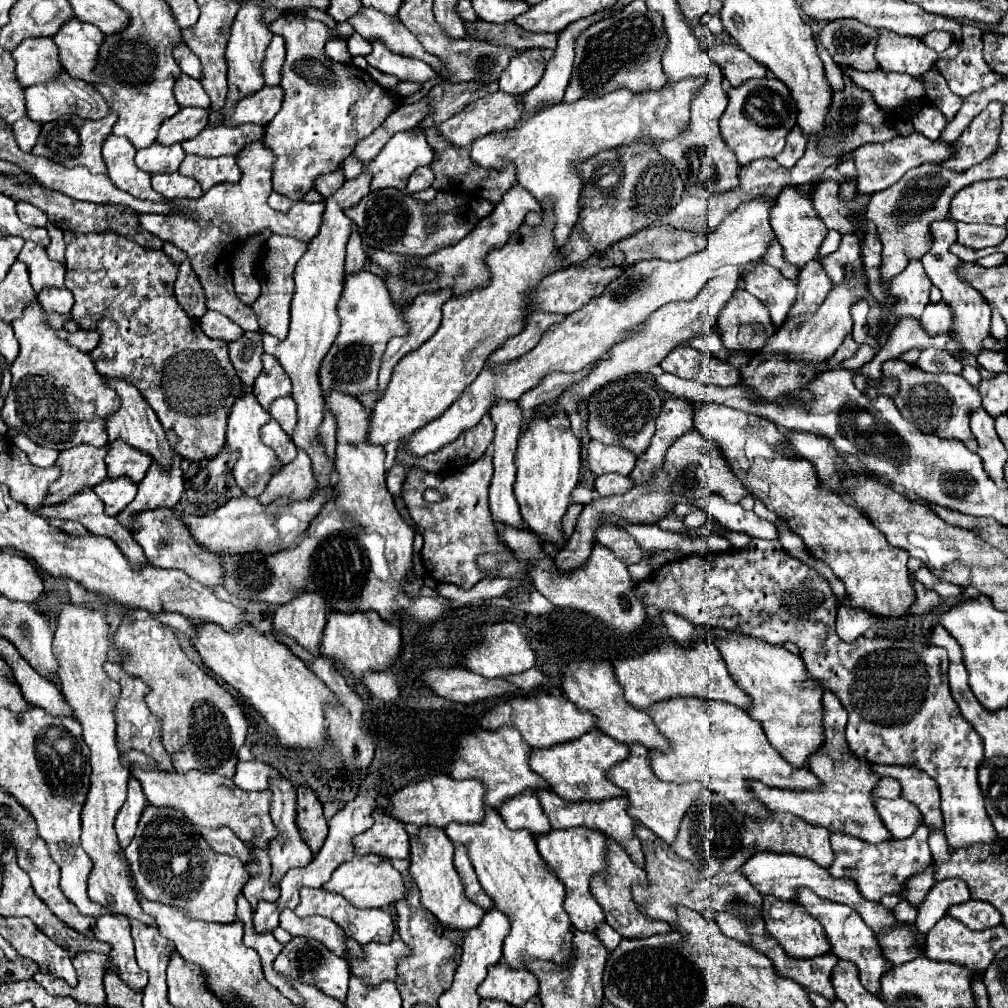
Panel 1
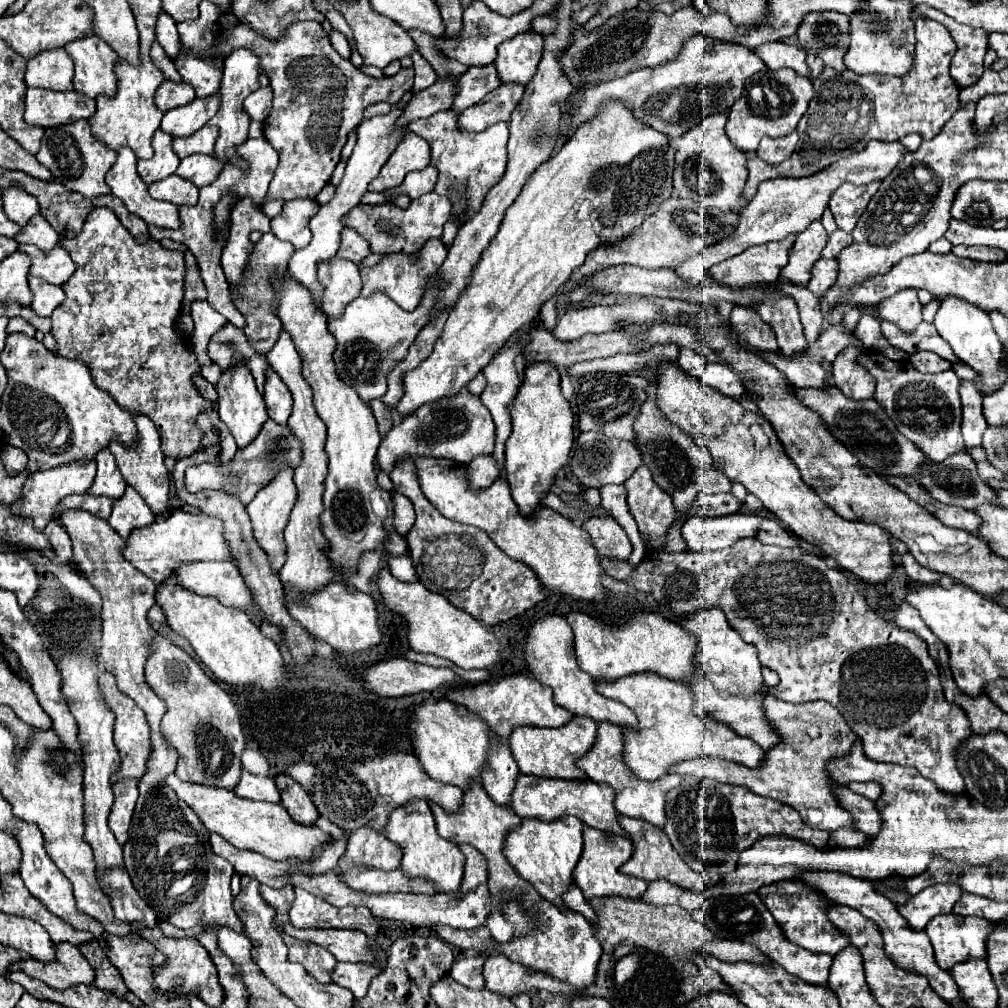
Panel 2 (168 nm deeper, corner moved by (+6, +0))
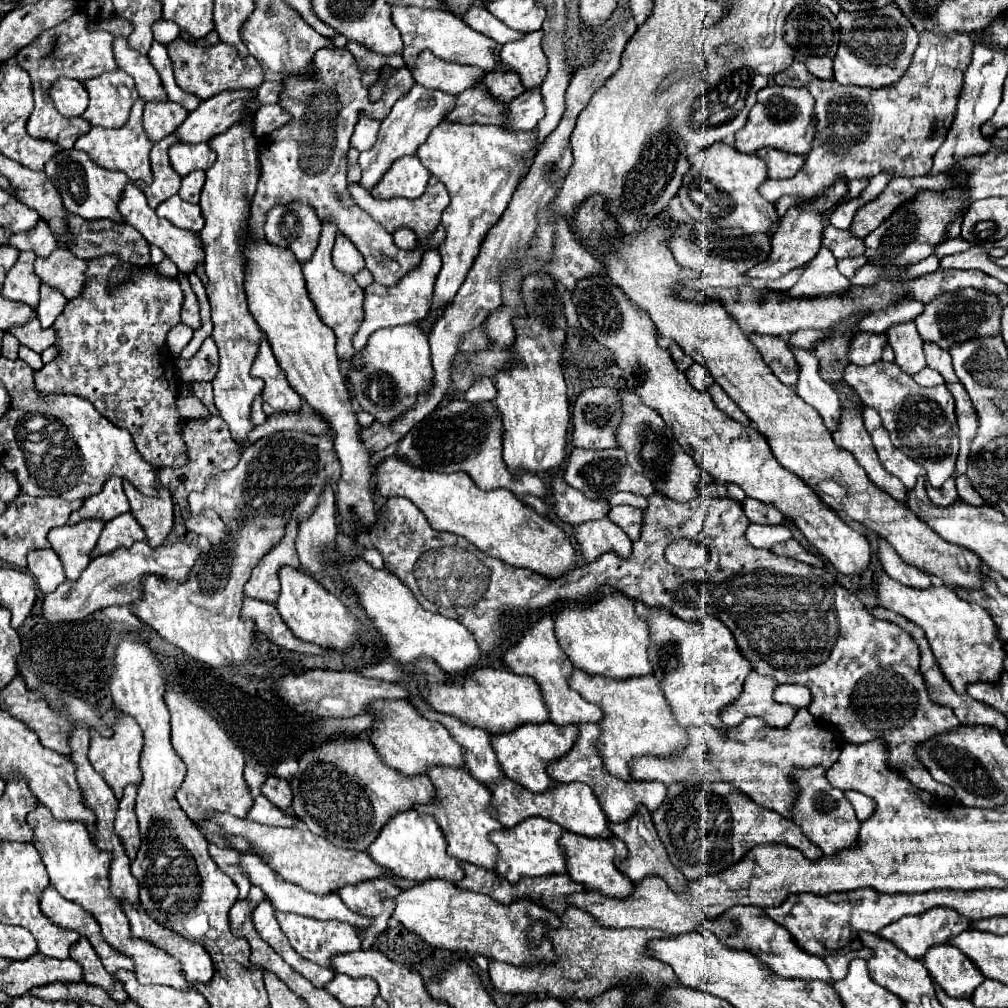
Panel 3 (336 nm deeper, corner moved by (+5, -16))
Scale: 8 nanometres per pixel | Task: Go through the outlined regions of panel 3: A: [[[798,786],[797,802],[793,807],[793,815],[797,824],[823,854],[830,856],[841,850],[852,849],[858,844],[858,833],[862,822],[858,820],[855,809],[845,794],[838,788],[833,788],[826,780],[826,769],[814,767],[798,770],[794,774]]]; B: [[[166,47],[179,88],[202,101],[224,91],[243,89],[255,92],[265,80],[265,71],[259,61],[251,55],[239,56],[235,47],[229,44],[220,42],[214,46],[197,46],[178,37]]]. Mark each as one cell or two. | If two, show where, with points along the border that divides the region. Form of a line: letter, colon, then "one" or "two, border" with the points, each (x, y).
A: one
B: one

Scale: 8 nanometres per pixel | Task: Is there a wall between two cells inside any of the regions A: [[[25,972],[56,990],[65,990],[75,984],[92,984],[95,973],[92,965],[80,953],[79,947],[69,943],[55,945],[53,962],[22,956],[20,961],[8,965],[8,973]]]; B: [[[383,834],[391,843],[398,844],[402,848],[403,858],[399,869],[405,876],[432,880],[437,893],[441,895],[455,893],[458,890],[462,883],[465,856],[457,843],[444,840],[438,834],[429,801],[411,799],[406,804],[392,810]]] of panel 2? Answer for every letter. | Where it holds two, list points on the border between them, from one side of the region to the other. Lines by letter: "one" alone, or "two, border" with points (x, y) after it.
A: one
B: one

